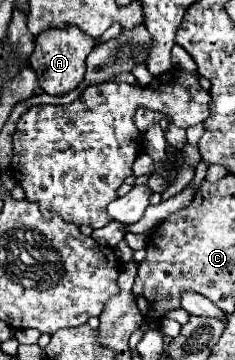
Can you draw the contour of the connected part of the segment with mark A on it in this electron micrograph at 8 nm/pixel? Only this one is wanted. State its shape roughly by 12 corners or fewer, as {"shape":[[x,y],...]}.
{"shape":[[68,25],[34,37],[28,65],[42,91],[82,83],[96,39]]}

